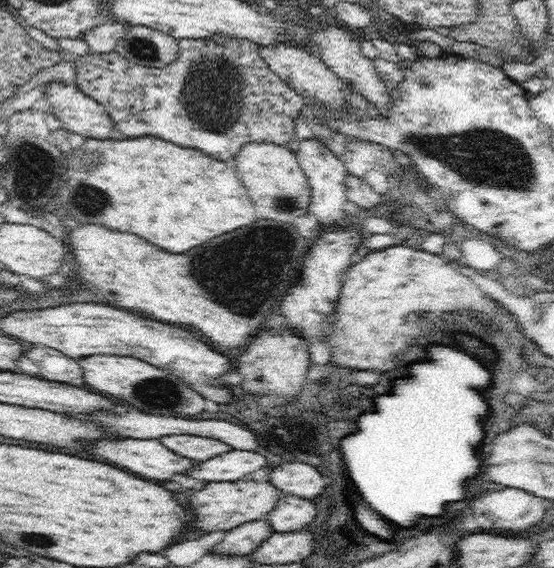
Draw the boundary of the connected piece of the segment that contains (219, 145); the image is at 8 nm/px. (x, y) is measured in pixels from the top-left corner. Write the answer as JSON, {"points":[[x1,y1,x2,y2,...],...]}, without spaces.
{"points":[[19,18,18,22,24,27,24,30,28,32,41,46,47,47,47,49,55,49,57,53,61,54,62,58,68,58,75,61,76,86,80,92,88,94,90,98,93,98,96,102,101,104,101,107,105,112,111,115,114,122,114,130,112,139,114,140,127,140,127,138,141,138,141,136,155,136,161,138,166,142,173,142,178,146,185,148,201,149,203,153,211,156,214,159,221,159,222,161,233,160,239,150,249,144,249,142,271,142,278,146,286,146,291,140,296,139,295,134,295,116,300,114,300,111,305,107,304,99,293,88,282,80,275,72,272,72,265,62,265,59,261,57,260,46,255,42,251,42,247,39,239,39,235,37,229,37,226,39,223,46,217,44,210,38,182,38,178,39,178,57,170,62,166,67,149,67,145,65,129,64,127,60,121,56,117,51,113,51,107,54,94,53,89,50,83,56,72,56,64,52,55,42,55,39,51,38,47,33,29,25,29,23,23,22]]}

